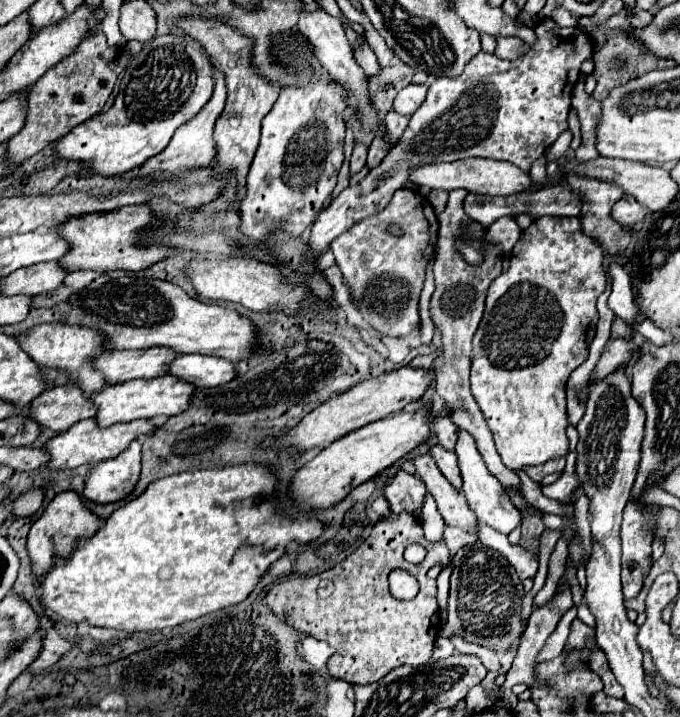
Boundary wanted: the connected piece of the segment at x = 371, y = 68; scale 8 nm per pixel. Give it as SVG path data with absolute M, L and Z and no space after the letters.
M362 40L362 44L354 50L354 58L360 64L360 68L364 70L364 74L366 74L368 80L374 78L374 76L378 76L382 72L382 66L378 64L376 54L374 54L374 50L370 48L370 44L366 40Z

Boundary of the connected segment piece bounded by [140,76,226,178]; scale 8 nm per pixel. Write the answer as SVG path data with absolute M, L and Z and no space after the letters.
M222 76L220 80L216 80L214 94L212 94L210 102L208 102L190 122L182 124L182 126L174 132L170 144L168 144L158 156L154 156L154 158L150 158L150 160L146 160L146 162L142 164L140 176L148 176L148 174L154 174L154 172L166 172L168 176L178 178L178 176L184 176L186 172L190 172L190 170L194 170L194 168L198 168L198 166L210 164L210 162L214 160L214 156L216 156L216 142L214 142L214 138L212 138L214 122L216 122L218 116L222 114L224 104L226 104L226 82L224 82L224 76Z

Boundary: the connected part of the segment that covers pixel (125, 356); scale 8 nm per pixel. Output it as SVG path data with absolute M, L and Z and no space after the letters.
M152 346L142 350L114 350L102 354L96 360L96 368L102 370L110 384L118 384L134 378L164 376L176 356L178 352L166 346Z

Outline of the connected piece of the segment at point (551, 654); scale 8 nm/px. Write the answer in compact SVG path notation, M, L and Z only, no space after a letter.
M573 606L560 619L555 631L548 638L543 650L537 657L537 662L544 662L559 656L567 642L570 626L577 614L577 608Z

